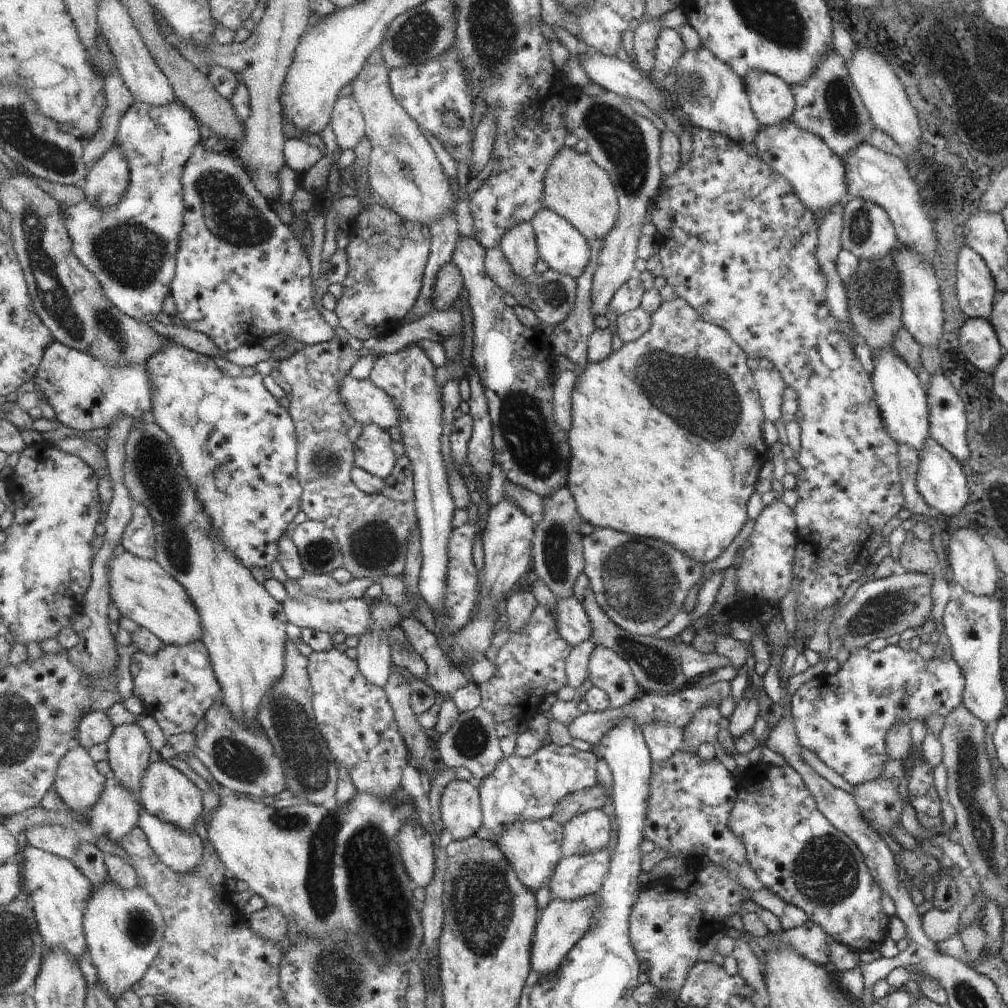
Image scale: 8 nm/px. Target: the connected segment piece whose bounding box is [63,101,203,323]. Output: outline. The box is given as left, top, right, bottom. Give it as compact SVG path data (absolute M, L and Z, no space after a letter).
M141 101L123 115L115 146L121 146L129 159L131 184L117 206L95 206L89 200L64 208L63 218L73 240L73 254L101 282L107 298L127 316L149 323L163 312L165 298L172 294L172 284L177 274L180 232L184 226L184 186L182 176L193 150L203 141L200 122L179 101L167 106L155 106Z

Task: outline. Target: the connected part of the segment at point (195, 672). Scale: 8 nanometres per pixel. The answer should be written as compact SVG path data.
M201 640L185 646L165 644L157 654L137 650L131 656L132 694L139 697L168 739L175 734L195 732L195 726L205 718L215 700L224 697L220 679L213 670L212 655Z

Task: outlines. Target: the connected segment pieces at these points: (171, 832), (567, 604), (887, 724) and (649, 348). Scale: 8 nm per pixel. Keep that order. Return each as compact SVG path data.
M145 809L140 812L139 828L145 831L149 844L153 850L156 850L159 858L176 872L181 872L181 874L193 872L201 862L204 862L205 843L195 830L191 830L191 832L181 830L179 826L173 826L171 822L165 822L164 819L157 818L155 814L151 814Z
M577 597L557 599L555 614L557 628L565 642L574 647L591 640L593 625L588 611Z
M887 645L879 651L857 648L833 675L821 674L804 682L791 694L789 709L797 742L802 749L811 750L827 768L839 774L845 782L855 786L879 777L883 764L890 760L885 752L885 736L891 726L929 718L931 714L947 716L961 704L963 676L946 650L941 658L924 660L917 651L902 650L897 645Z
M675 297L675 300L668 300L662 302L659 308L650 314L651 326L650 329L639 337L636 341L631 341L630 343L624 343L623 348L614 352L609 358L605 358L603 362L590 362L590 364L585 368L585 372L581 376L576 378L576 383L572 390L572 424L568 431L569 433L569 446L571 446L571 466L569 468L569 476L567 484L570 486L571 492L574 494L577 508L582 514L582 518L594 526L596 529L611 529L623 532L625 534L631 534L639 538L655 538L657 540L663 540L671 546L675 546L677 550L680 550L692 560L697 560L701 565L705 562L711 562L715 560L729 544L731 540L737 536L737 532L741 530L741 526L745 524L747 520L747 514L745 514L745 502L747 498L753 494L753 484L757 480L757 474L759 474L759 469L761 465L768 459L767 451L768 446L763 442L761 438L761 423L764 420L763 412L761 410L761 404L759 404L759 395L757 394L757 388L755 382L751 380L751 370L745 366L745 354L741 352L740 346L737 346L736 342L733 342L732 338L729 338L728 331L721 330L721 327L713 326L712 323L705 322L689 302L685 302L684 298Z

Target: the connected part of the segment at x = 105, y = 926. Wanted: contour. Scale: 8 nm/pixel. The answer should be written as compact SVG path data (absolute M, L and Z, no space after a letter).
M107 880L103 886L93 886L84 920L88 938L88 953L97 968L99 982L109 996L117 999L145 978L155 957L165 942L164 912L148 891L137 886L125 890L117 882Z

